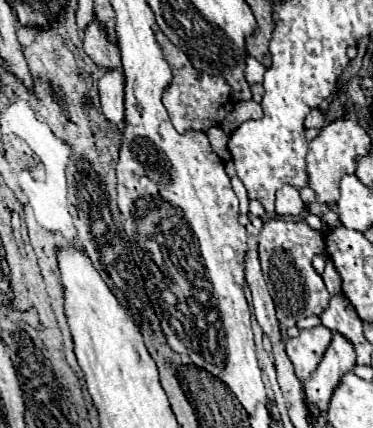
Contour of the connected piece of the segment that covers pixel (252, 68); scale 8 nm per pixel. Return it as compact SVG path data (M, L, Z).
M248 57L246 77L248 77L250 85L252 85L252 83L260 83L260 81L262 81L262 77L264 77L264 73L266 73L266 67L261 63L258 63L258 61L254 61L252 57Z

